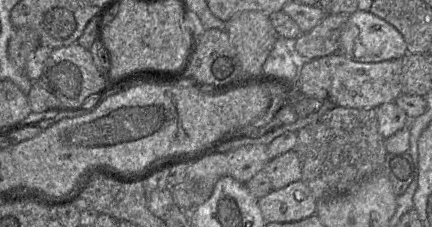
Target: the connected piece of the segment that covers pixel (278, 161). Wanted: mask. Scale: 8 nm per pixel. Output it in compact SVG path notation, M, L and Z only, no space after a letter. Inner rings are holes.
M293 150L270 159L263 170L267 173L273 190L284 188L302 177L301 162Z

